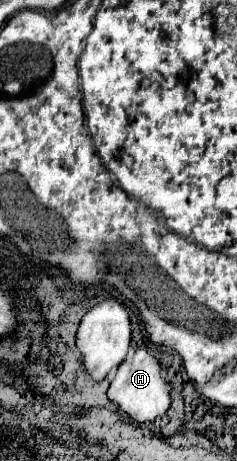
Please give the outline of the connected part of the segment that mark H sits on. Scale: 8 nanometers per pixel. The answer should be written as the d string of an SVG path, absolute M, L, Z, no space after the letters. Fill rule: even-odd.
M136 346L134 354L116 368L114 380L108 388L108 398L120 406L120 410L134 422L152 422L162 416L170 406L170 390L172 386L166 382L166 370L160 366L160 360L152 354L148 346Z

